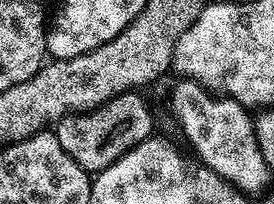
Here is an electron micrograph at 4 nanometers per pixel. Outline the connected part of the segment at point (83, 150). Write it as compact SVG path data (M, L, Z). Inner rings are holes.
M138 91L126 92L100 108L64 116L54 125L55 136L61 142L65 154L73 158L88 174L108 168L117 158L121 158L133 146L151 139L151 108L142 100Z

